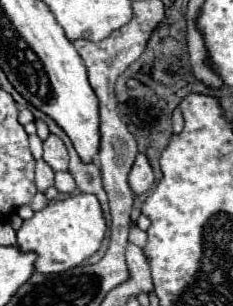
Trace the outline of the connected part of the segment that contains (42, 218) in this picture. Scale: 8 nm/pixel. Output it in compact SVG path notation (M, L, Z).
M76 193L76 195L70 195L62 201L50 201L44 209L36 211L32 219L26 219L24 225L18 231L18 247L22 251L36 251L38 253L36 271L40 271L40 273L62 273L62 271L68 271L72 267L78 267L84 259L94 255L98 251L104 235L106 235L106 219L104 219L100 201L92 193Z

